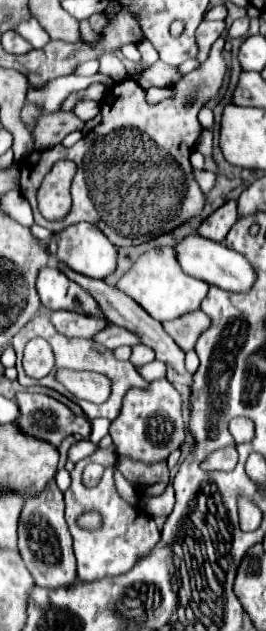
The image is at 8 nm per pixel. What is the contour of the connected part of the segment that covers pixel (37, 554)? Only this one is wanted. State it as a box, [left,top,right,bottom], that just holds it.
[18,483,78,589]

